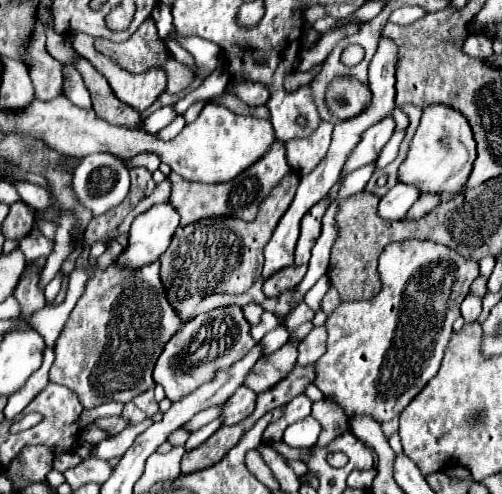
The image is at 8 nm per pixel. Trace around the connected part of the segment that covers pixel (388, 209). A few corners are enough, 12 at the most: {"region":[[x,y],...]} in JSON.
{"region":[[396,183],[378,203],[378,215],[398,221],[420,197],[414,185]]}

